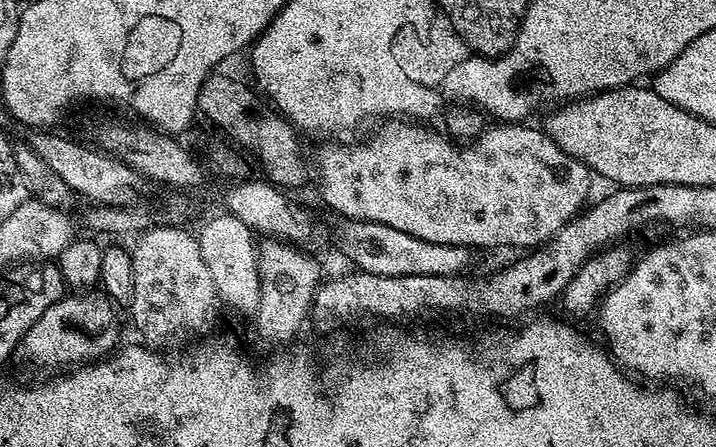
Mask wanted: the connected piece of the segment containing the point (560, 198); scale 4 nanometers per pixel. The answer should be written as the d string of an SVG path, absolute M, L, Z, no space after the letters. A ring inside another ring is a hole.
M392 118L384 124L365 144L332 144L324 148L314 160L314 168L320 171L320 192L324 200L333 208L339 217L347 220L365 220L366 222L382 222L382 226L394 226L394 230L403 230L406 234L414 234L414 238L422 238L426 242L439 244L453 244L479 250L479 248L524 248L520 250L535 250L552 238L552 235L562 226L566 226L589 203L588 191L592 188L593 173L578 158L566 154L566 150L559 148L548 137L547 132L539 127L527 128L524 122L504 122L500 128L485 127L484 130L471 141L472 148L460 149L459 143L453 142L447 135L439 136L431 132L428 126L420 122L413 122L407 118Z

